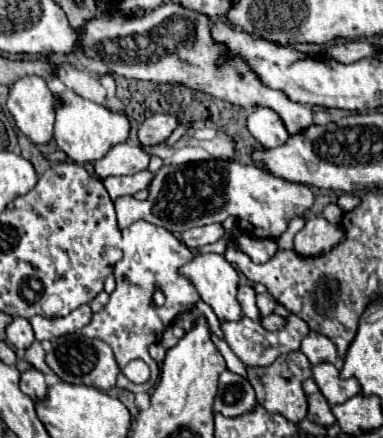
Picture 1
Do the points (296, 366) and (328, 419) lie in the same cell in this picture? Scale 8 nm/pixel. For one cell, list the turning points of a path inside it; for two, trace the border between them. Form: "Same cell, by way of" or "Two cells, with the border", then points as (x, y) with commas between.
Two cells, with the border (306, 419), (308, 414), (308, 402), (307, 397), (305, 396), (305, 391), (302, 387), (302, 383), (307, 378), (312, 377)

